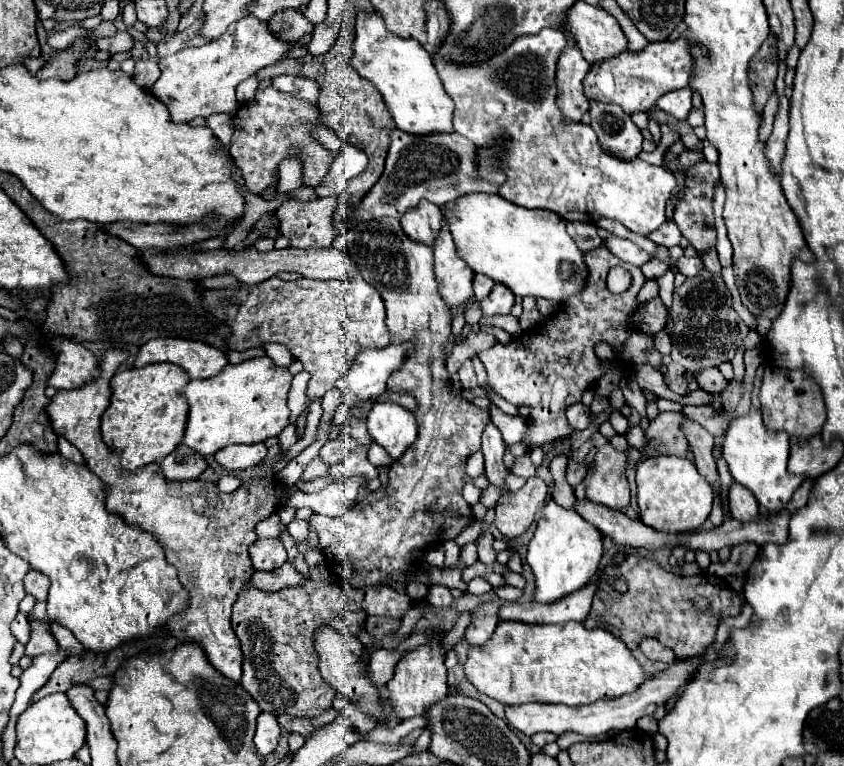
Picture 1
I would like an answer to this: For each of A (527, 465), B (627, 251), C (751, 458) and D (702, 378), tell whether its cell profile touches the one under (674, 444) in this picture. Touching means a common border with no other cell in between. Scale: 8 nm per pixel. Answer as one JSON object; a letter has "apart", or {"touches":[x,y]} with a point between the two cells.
{"A":"apart","B":"apart","C":"apart","D":"apart"}

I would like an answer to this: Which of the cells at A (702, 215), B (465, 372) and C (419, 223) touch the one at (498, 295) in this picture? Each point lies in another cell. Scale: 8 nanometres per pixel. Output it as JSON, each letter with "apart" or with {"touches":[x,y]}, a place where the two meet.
{"A":"apart","B":"apart","C":"apart"}

